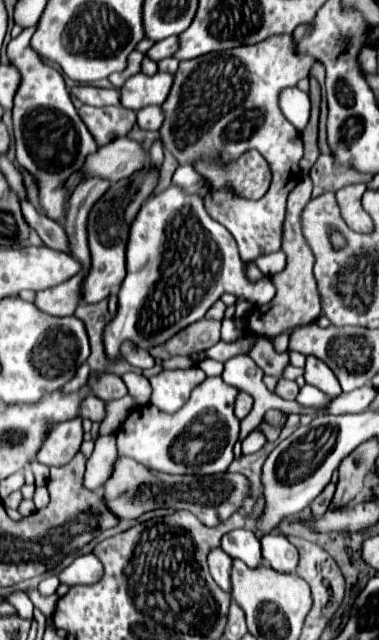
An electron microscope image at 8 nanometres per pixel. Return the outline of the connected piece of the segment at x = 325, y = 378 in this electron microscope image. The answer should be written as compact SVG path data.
M309 355L307 357L307 363L305 363L305 381L309 385L315 385L319 387L321 391L327 391L333 397L337 397L341 393L341 387L339 387L339 381L337 377L333 375L333 371L317 357Z

